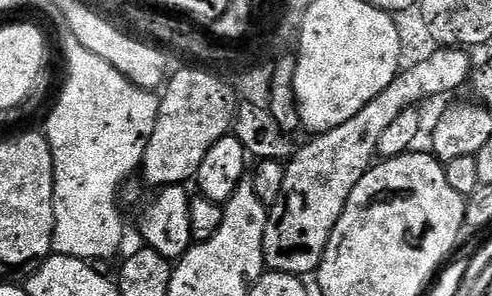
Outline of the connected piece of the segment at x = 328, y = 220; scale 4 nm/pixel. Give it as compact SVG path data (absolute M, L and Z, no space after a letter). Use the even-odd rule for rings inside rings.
M448 46L446 48L432 49L432 54L428 58L423 58L420 62L415 62L411 67L400 69L399 75L381 92L381 96L373 96L353 120L345 120L332 130L326 130L323 134L314 135L304 146L300 145L295 153L291 155L286 163L285 184L281 184L281 196L277 196L275 203L270 206L267 212L267 223L265 224L265 240L263 241L263 261L268 271L276 274L293 274L296 276L314 275L319 269L325 248L329 244L329 236L341 220L341 212L345 212L345 204L357 188L361 176L370 170L376 161L379 152L379 141L384 134L385 128L401 116L401 112L418 107L418 102L427 102L430 98L439 98L442 94L451 94L454 90L459 90L468 85L473 73L471 58L466 49L458 46Z

